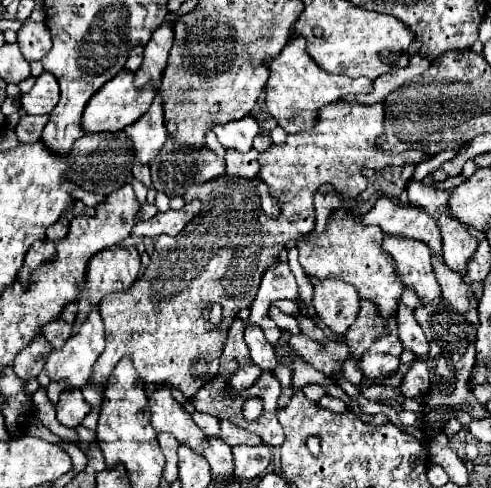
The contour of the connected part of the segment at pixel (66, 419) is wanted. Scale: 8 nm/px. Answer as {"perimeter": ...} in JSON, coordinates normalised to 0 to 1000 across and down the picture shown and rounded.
{"perimeter":[[[163,801],[126,805],[114,830],[114,859],[134,875],[159,875],[167,859],[179,850],[179,842],[183,842],[183,830],[171,822]]]}

